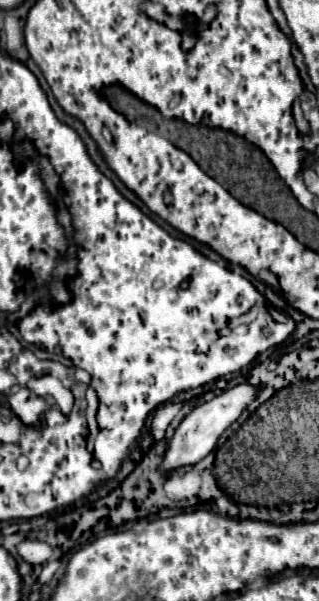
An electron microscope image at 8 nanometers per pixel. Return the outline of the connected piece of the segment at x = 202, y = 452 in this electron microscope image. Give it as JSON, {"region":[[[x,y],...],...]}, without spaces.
{"region":[[[239,384],[231,390],[225,390],[221,396],[215,396],[213,400],[197,406],[189,416],[185,416],[185,420],[179,424],[179,428],[175,430],[169,446],[167,446],[167,454],[159,466],[161,474],[169,474],[177,468],[183,466],[193,466],[197,462],[201,462],[205,456],[213,451],[219,440],[219,436],[229,428],[229,424],[233,424],[239,414],[247,408],[247,404],[255,398],[255,388],[247,386],[247,384]]]}

